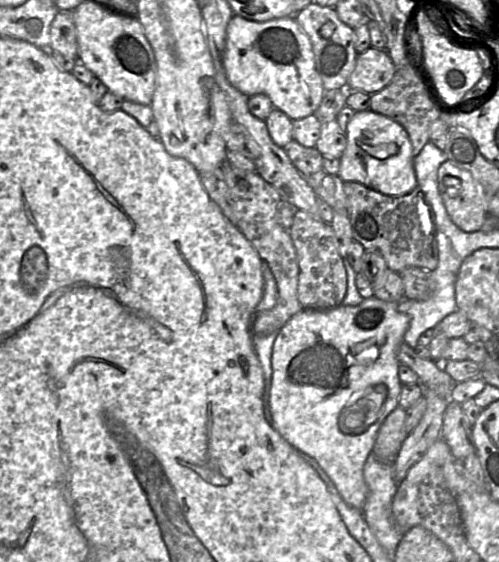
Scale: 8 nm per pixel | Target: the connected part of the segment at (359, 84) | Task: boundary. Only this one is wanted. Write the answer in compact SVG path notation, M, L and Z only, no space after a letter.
M369 47L357 55L347 89L374 94L391 82L395 72L396 67L386 50Z

